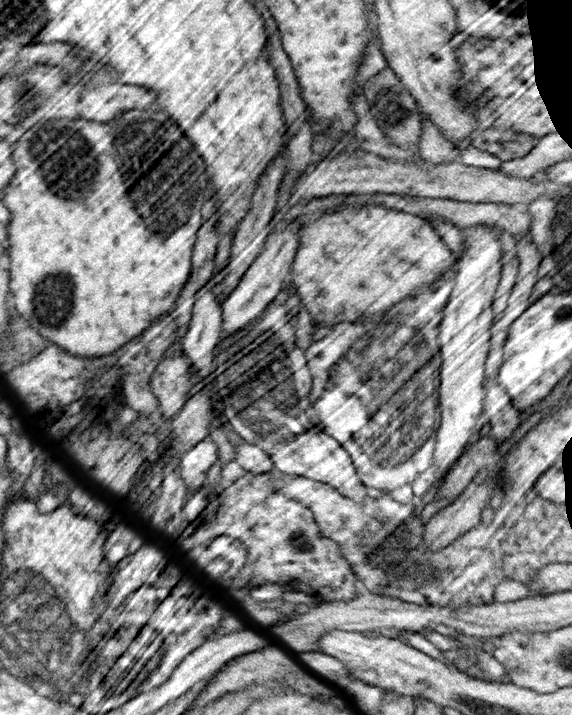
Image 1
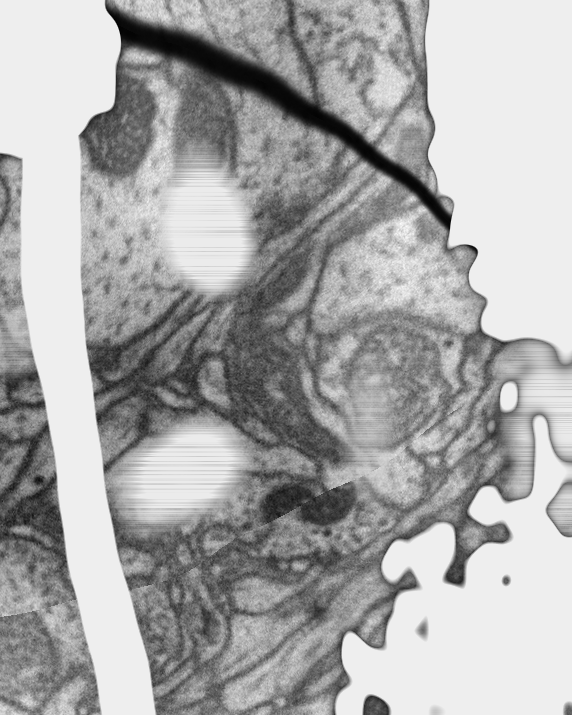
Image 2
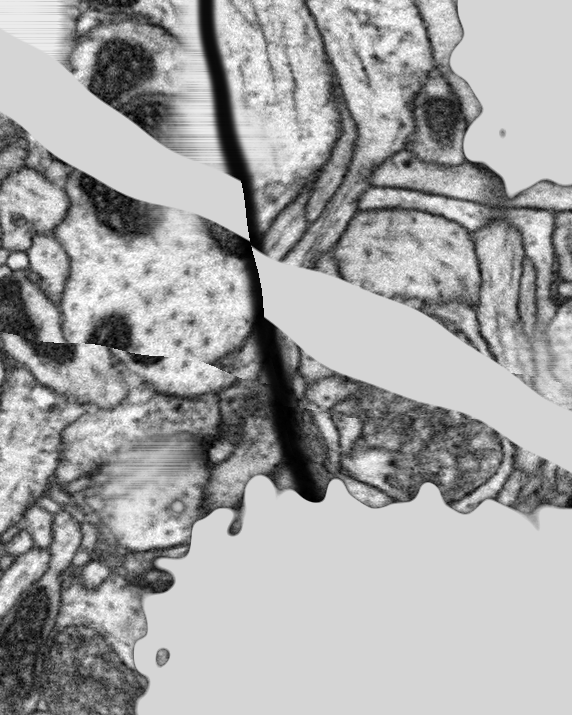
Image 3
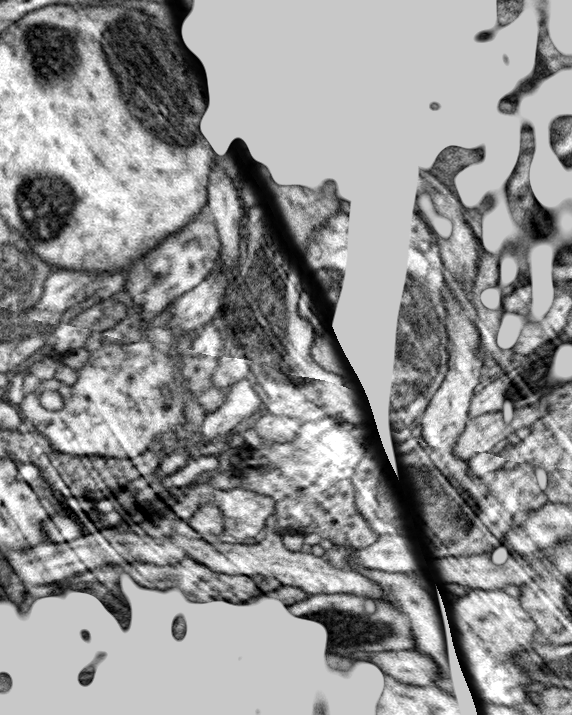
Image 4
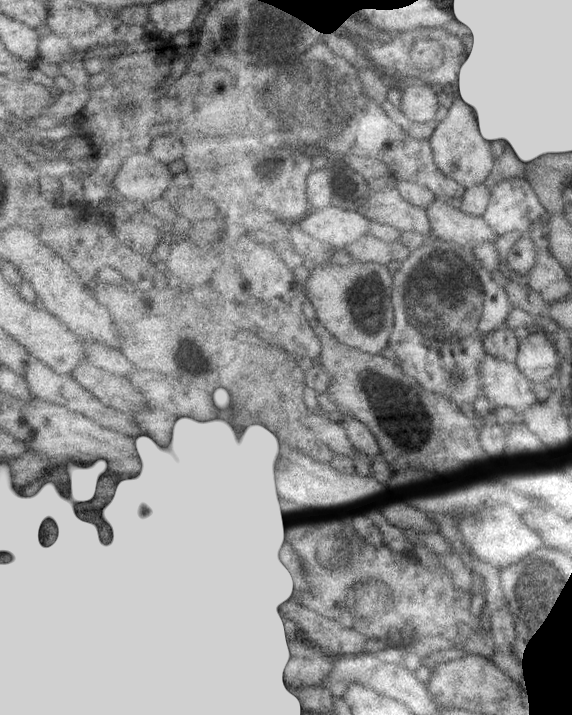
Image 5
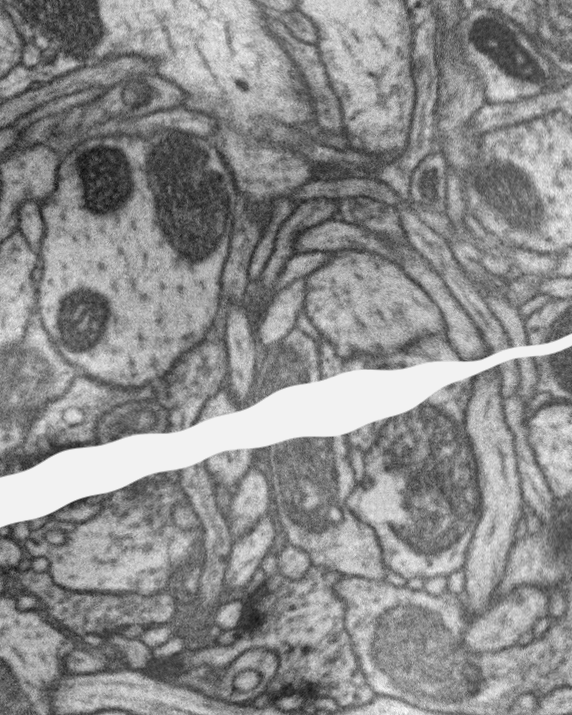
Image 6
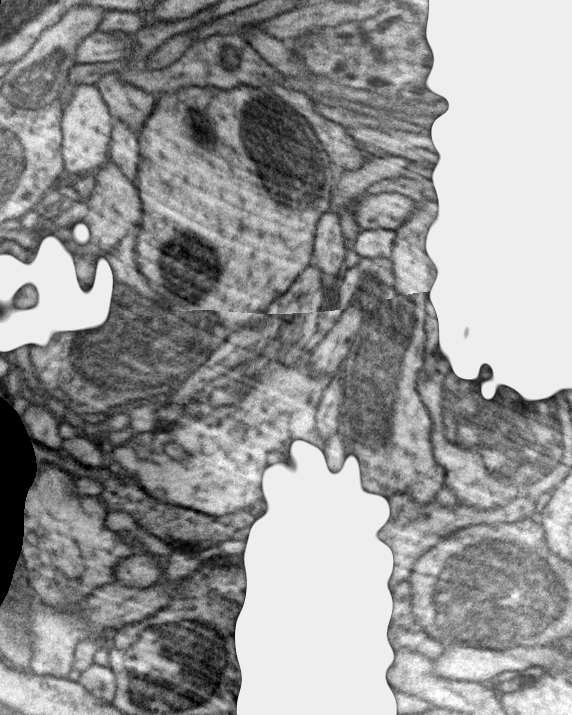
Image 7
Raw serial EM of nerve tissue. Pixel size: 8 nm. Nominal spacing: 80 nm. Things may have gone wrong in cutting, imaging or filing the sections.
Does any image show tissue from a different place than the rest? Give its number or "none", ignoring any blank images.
5

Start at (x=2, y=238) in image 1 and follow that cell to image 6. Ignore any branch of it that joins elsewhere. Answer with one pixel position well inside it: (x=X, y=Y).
(x=31, y=224)

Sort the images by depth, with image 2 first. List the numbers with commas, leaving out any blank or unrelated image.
2, 3, 1, 6, 4, 7

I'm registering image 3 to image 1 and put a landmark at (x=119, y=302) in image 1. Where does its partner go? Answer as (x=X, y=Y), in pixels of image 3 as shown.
(x=187, y=323)

